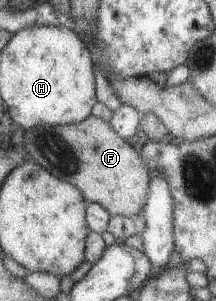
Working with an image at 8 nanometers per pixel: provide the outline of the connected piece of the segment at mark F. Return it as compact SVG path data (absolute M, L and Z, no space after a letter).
M90 115L84 121L69 125L52 125L30 127L22 131L24 133L24 153L42 169L48 171L50 175L63 180L76 187L82 198L88 203L96 203L108 211L109 216L132 217L138 215L144 208L144 203L148 195L149 173L144 166L139 153L134 147L130 147L124 139L121 139L110 128L109 123L102 119Z

